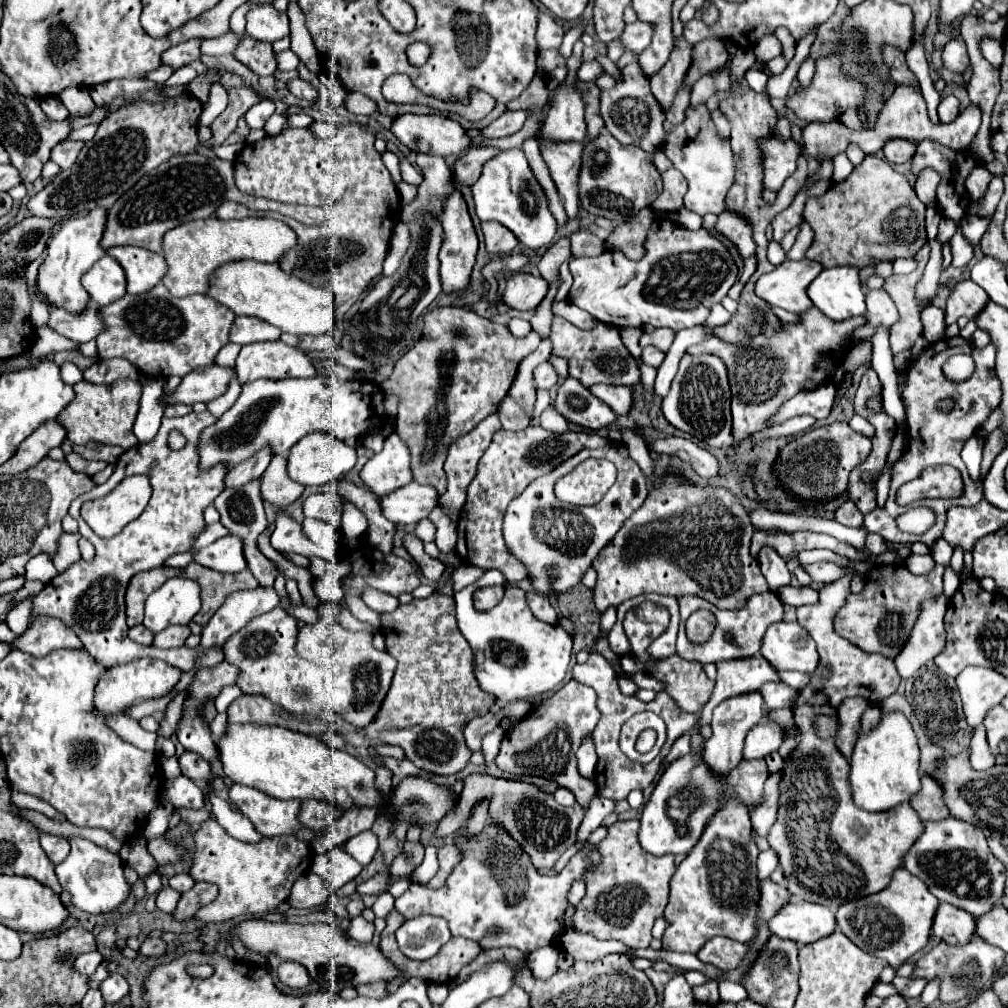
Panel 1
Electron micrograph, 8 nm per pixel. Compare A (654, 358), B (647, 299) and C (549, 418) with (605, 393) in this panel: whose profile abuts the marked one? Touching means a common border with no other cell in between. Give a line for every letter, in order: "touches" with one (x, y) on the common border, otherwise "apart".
A: apart
B: apart
C: apart

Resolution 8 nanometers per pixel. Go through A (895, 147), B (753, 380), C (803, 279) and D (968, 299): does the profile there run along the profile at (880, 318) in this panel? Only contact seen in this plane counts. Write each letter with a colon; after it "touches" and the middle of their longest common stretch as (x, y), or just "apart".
A: apart
B: touches (866, 321)
C: apart
D: apart

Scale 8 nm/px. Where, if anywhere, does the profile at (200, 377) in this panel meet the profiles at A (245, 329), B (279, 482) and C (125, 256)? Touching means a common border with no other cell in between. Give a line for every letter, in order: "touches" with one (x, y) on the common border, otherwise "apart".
A: apart
B: apart
C: apart

